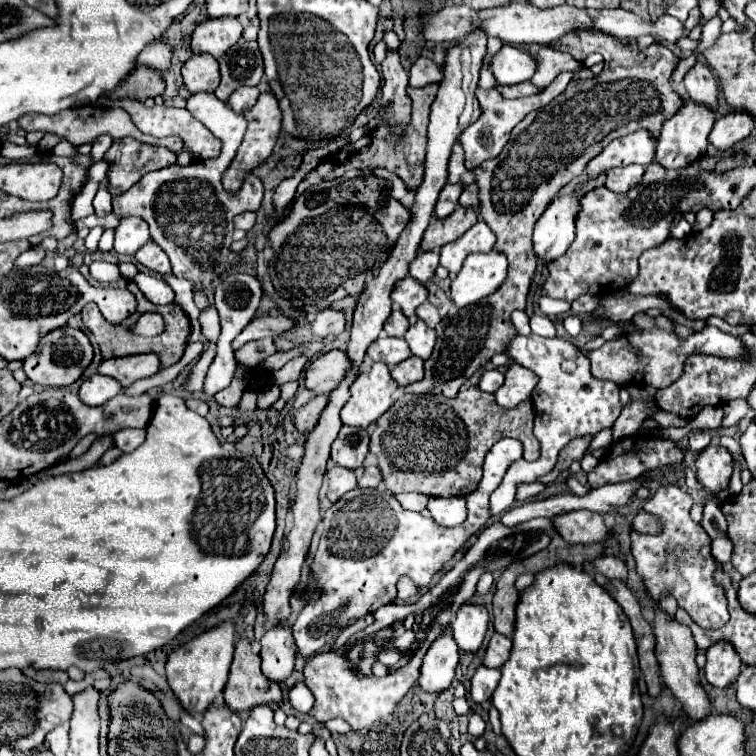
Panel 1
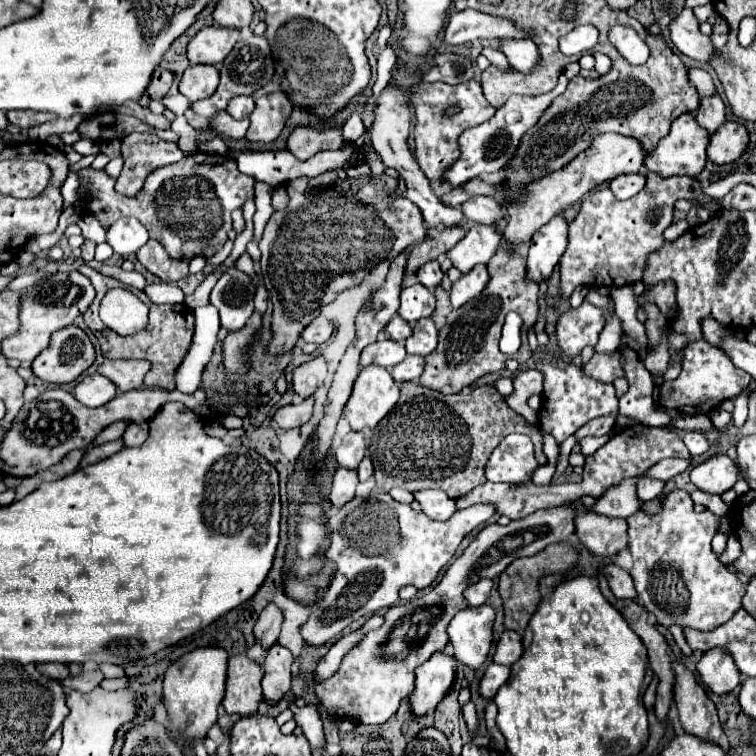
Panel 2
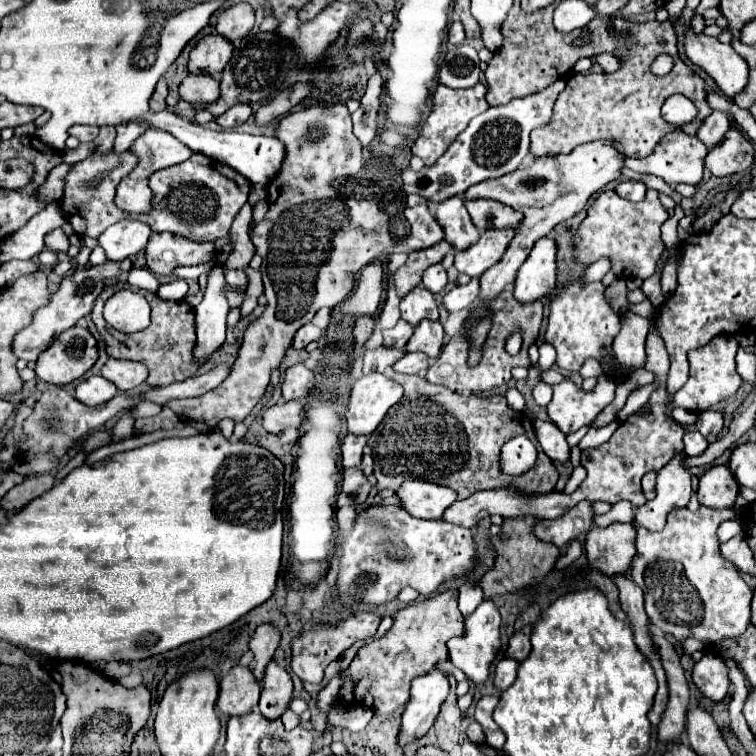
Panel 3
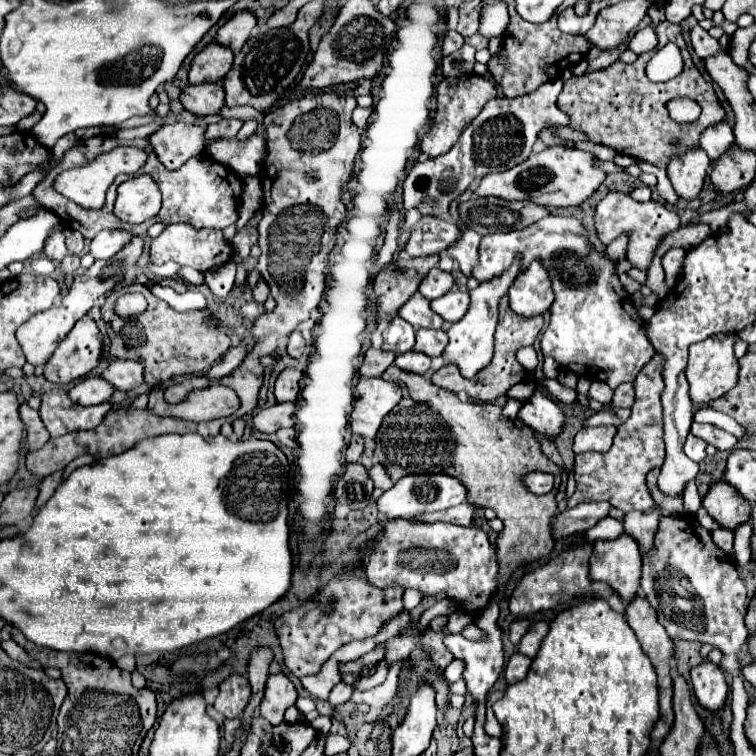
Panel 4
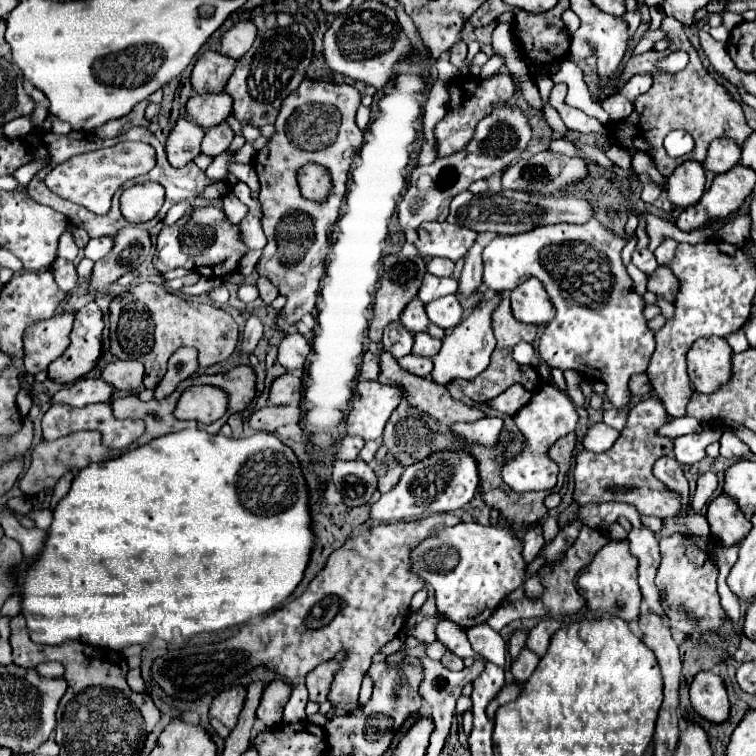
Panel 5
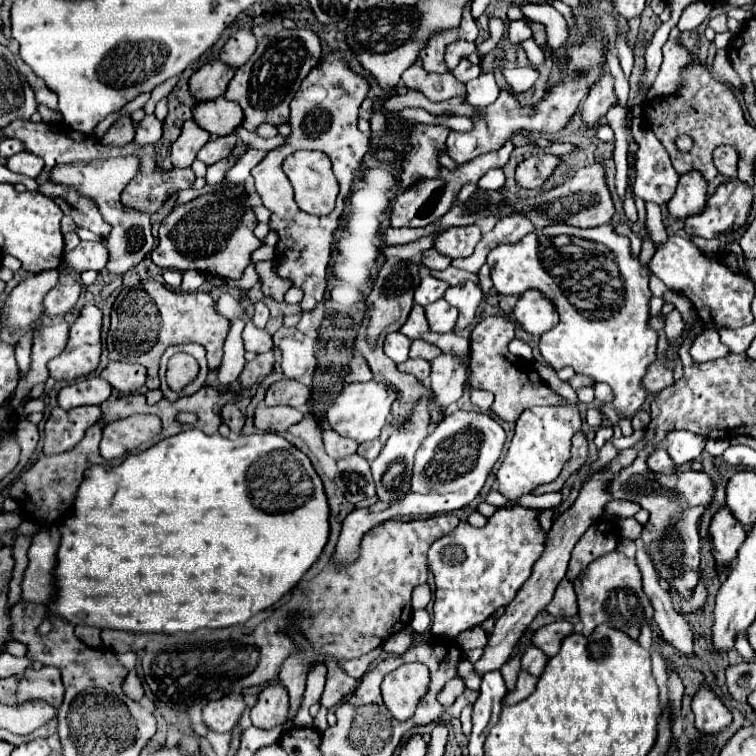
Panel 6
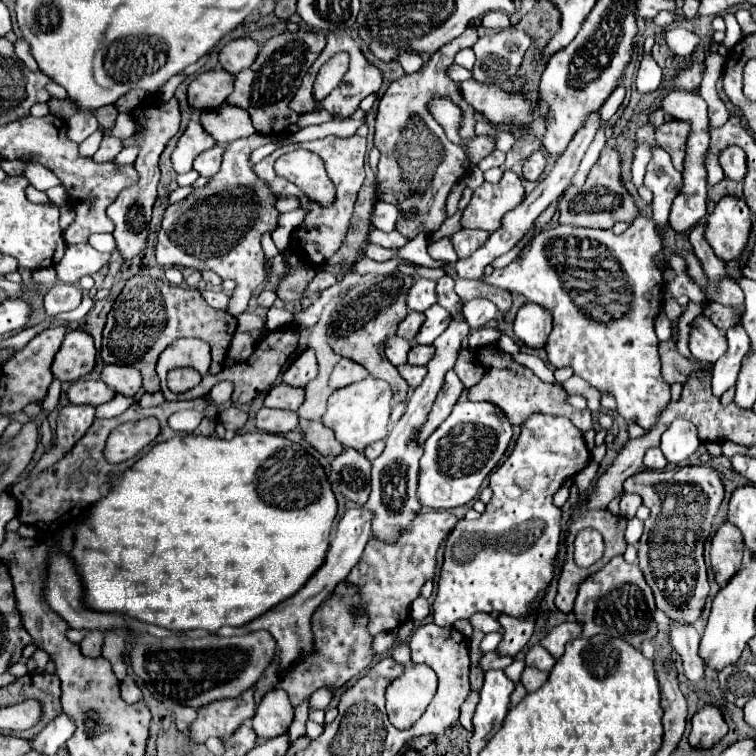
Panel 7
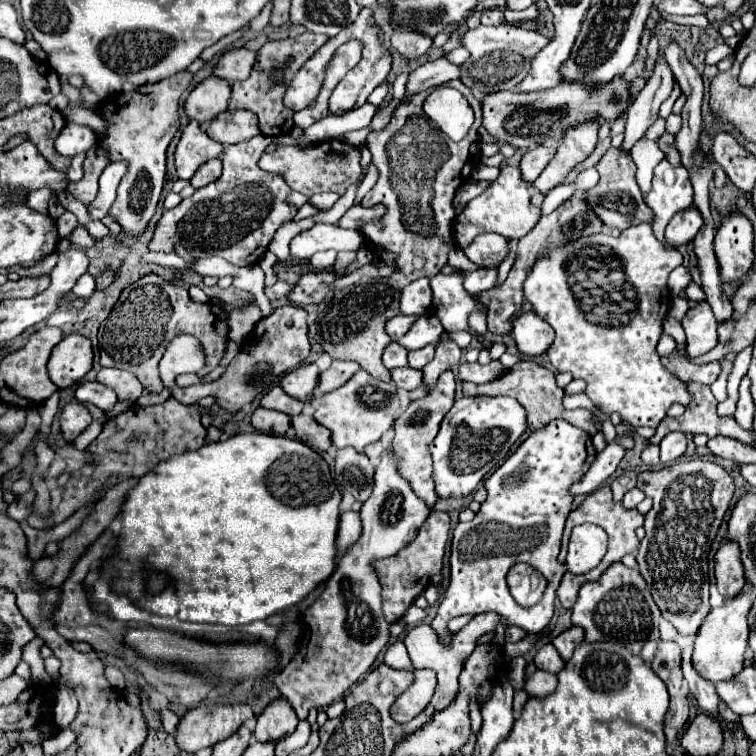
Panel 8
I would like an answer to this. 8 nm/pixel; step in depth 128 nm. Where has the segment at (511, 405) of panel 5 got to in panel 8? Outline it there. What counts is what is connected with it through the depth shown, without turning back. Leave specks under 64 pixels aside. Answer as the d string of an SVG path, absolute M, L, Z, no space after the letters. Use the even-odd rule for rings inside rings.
M398 314L398 316L394 316L392 320L386 322L386 334L396 342L410 330L412 322L416 322L416 318L408 318L404 314ZM466 362L458 368L458 378L470 380L470 382L476 382L476 384L484 384L484 382L490 382L490 380L498 378L502 372L504 372L504 366L500 362L490 362L486 366Z

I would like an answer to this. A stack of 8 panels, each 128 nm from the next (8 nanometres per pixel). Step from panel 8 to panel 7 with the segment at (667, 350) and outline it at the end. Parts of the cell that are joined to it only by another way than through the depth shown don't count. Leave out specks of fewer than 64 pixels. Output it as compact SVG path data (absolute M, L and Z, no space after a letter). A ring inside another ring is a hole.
M660 312L660 316L656 318L656 336L658 336L658 340L660 340L660 342L670 340L670 336L672 336L670 320L666 318L666 314L664 314L664 312Z

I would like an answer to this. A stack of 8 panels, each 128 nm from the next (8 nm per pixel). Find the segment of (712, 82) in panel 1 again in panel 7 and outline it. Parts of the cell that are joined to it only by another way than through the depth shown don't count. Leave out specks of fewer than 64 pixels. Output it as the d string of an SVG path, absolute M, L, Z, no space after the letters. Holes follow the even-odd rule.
M728 146L720 150L720 166L730 180L744 180L746 176L746 154L740 146Z

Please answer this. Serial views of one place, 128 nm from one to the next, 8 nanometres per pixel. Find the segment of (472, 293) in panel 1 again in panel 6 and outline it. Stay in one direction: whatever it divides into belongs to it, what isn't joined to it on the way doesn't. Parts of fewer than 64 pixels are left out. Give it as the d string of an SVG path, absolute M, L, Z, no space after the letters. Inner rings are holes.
M440 298L426 306L426 320L430 324L430 330L436 334L452 332L452 326L456 322L456 308Z

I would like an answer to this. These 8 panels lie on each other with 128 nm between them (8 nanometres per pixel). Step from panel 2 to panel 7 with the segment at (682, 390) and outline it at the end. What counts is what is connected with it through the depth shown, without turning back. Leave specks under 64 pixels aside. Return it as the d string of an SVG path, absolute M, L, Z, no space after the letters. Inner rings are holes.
M700 314L692 322L688 348L690 348L690 354L698 362L714 364L726 352L726 336L720 334L720 330L716 330L716 326L710 322L710 318Z

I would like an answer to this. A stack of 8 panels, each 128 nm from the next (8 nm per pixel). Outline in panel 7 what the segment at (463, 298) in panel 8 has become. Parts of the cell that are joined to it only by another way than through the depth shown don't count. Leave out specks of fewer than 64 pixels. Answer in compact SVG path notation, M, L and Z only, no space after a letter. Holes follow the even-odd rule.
M592 114L592 116L586 120L584 128L572 138L572 142L570 142L570 146L566 148L566 152L562 154L562 158L558 158L558 162L554 164L554 168L550 170L550 174L532 190L532 194L526 196L526 200L524 200L520 206L516 206L516 210L510 210L510 212L504 216L502 228L496 230L494 234L490 234L488 242L486 242L480 250L476 250L476 254L472 254L472 258L458 260L458 262L454 264L454 270L456 270L456 274L458 274L460 278L470 278L470 280L472 280L472 278L474 278L474 280L476 280L476 278L482 278L486 264L494 262L498 256L502 256L504 252L508 252L508 250L512 250L514 246L518 246L520 240L522 240L524 236L528 236L528 230L532 228L534 220L536 220L554 200L558 200L560 194L570 186L570 180L572 180L574 172L578 170L580 160L582 160L586 148L588 148L590 142L594 140L594 134L596 134L596 130L598 130L598 122L600 122L600 114ZM446 276L446 278L440 278L438 280L438 286L436 286L436 296L438 296L438 304L444 306L452 318L460 318L460 298L458 294L454 292L454 278Z

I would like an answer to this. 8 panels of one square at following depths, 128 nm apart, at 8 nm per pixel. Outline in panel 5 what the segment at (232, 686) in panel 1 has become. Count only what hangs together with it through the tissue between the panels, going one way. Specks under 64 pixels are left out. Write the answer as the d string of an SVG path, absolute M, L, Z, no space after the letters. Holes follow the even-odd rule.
M242 686L222 690L210 706L210 716L218 718L228 728L234 728L238 722L238 714L244 706L244 698L246 698L246 688Z

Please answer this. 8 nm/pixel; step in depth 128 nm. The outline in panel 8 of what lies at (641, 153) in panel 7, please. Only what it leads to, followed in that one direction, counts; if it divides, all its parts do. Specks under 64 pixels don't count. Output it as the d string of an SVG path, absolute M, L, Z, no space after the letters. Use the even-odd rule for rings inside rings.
M675 82L673 91L670 94L670 96L663 102L662 106L659 110L659 118L667 118L669 114L672 113L672 108L675 103L675 101L678 99L678 97L681 95L681 89L677 82Z

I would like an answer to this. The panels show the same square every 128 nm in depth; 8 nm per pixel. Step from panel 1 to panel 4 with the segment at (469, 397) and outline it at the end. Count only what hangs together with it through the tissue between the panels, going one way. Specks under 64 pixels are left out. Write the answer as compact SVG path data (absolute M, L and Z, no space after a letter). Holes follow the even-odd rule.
M390 364L382 378L400 384L404 396L384 418L376 436L374 456L384 464L392 482L412 472L444 472L462 478L468 486L468 502L496 512L496 516L504 522L504 530L496 540L502 574L498 577L498 592L492 596L490 603L498 603L510 574L520 564L534 562L552 552L552 518L556 516L554 496L559 491L562 469L540 452L534 432L528 426L520 420L514 422L500 418L500 406L460 402L450 390L438 388L420 374L404 372L396 364ZM530 470L554 474L554 489L544 495L526 490L520 480L522 474Z

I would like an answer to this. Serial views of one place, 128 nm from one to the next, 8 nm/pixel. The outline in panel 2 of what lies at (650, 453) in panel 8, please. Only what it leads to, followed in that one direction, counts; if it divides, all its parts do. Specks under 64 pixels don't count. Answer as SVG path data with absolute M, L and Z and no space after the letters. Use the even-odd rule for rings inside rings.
M638 478L638 484L636 484L636 490L638 490L638 498L640 502L648 502L648 500L654 500L662 494L664 490L664 484L662 480L656 480L656 478Z

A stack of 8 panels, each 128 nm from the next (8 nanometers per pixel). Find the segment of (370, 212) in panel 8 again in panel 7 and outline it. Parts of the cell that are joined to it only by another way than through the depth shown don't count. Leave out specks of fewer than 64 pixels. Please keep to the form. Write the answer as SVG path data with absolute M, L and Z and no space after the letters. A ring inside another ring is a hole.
M376 202L374 208L372 208L372 216L370 216L370 224L378 230L384 230L384 232L390 232L394 230L394 224L396 220L400 218L402 214L398 212L396 206L392 204L386 204L386 202Z

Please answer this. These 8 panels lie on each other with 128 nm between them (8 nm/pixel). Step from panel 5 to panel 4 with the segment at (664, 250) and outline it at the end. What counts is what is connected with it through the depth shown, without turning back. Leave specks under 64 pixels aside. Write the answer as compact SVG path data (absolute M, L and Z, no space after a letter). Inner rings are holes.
M670 248L664 256L662 256L662 266L666 272L666 284L672 288L678 278L680 278L680 270L682 270L682 260L684 260L686 250L684 248Z

